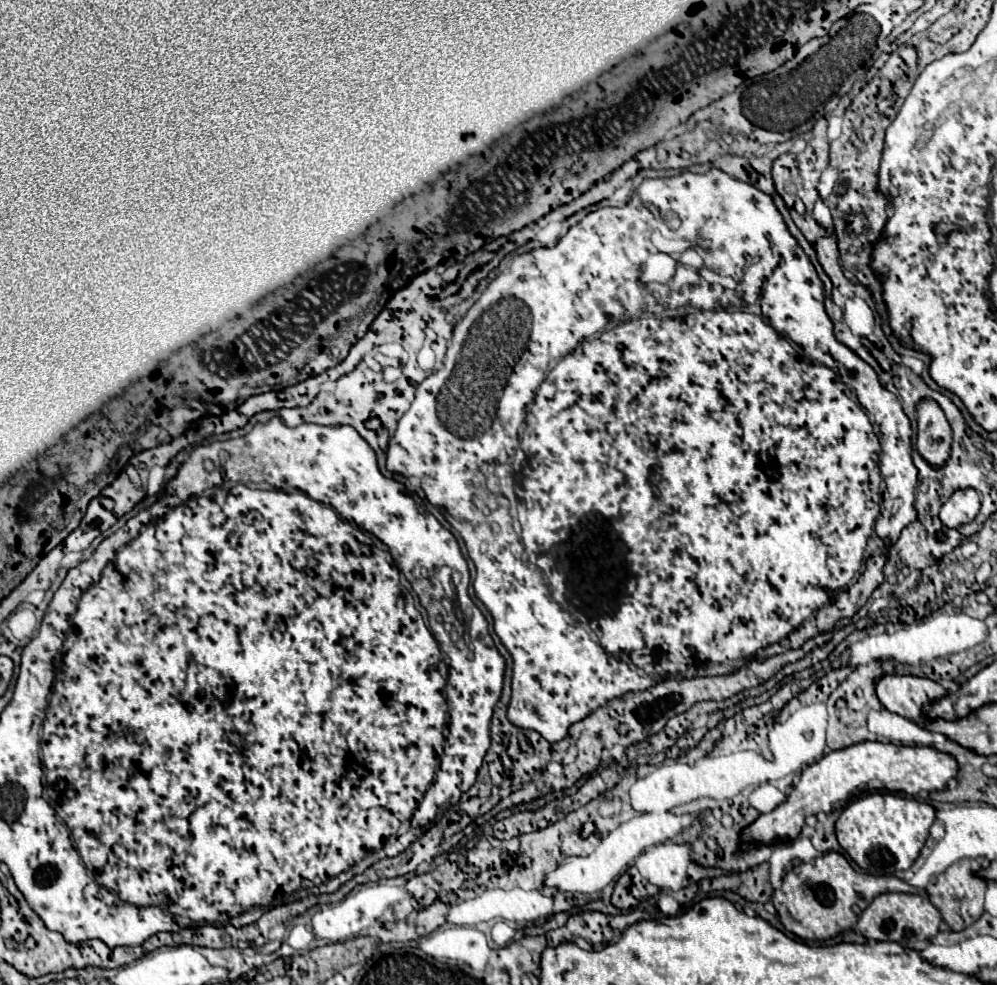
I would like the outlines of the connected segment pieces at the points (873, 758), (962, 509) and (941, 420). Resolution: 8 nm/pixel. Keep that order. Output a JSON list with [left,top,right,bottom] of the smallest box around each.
[[746,741,958,843],[940,489,980,527],[916,399,952,465]]

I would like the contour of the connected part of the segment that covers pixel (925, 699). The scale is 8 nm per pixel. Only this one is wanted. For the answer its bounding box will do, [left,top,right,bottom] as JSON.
[876,675,944,721]

